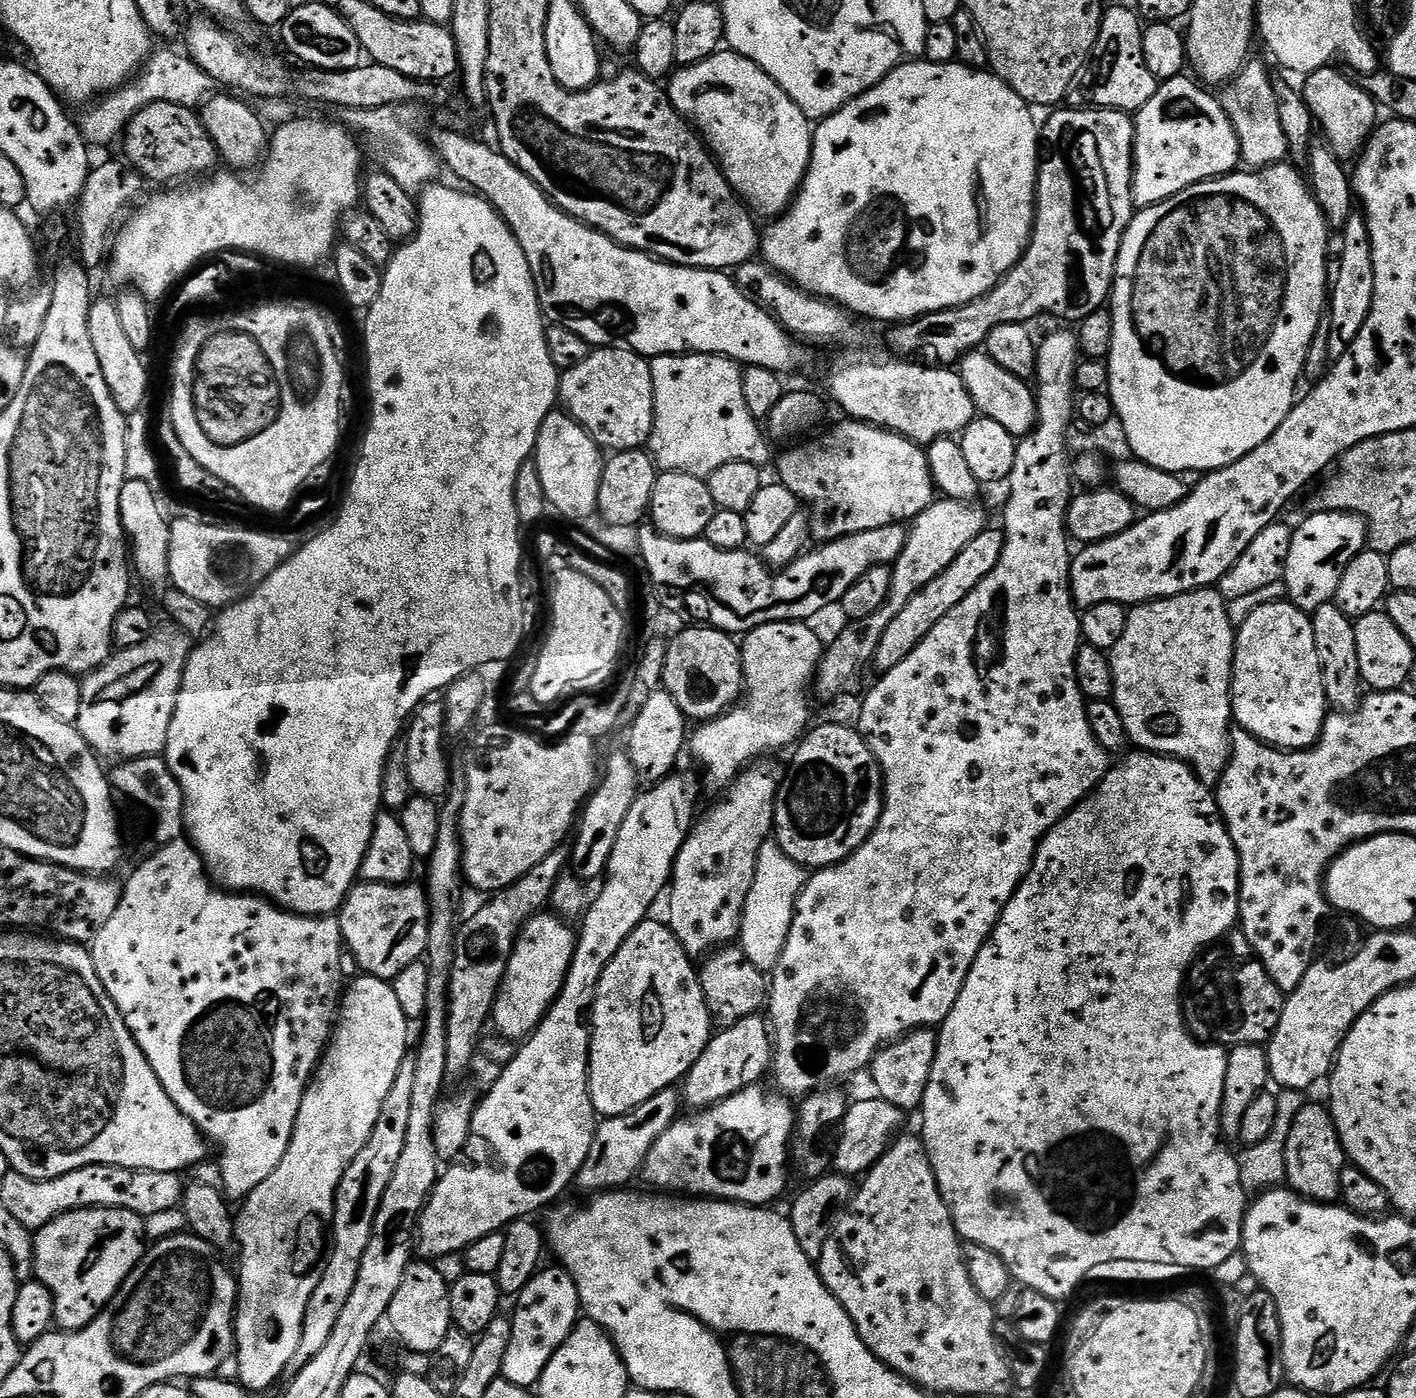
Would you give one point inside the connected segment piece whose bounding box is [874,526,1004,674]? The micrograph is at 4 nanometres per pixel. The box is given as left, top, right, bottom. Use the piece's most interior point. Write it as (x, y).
(935, 600)

